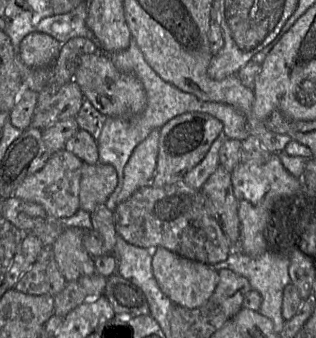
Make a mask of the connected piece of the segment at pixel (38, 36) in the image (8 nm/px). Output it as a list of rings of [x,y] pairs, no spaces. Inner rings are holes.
[[[42,32],[26,35],[20,45],[18,58],[30,68],[50,66],[58,57],[61,43]]]

